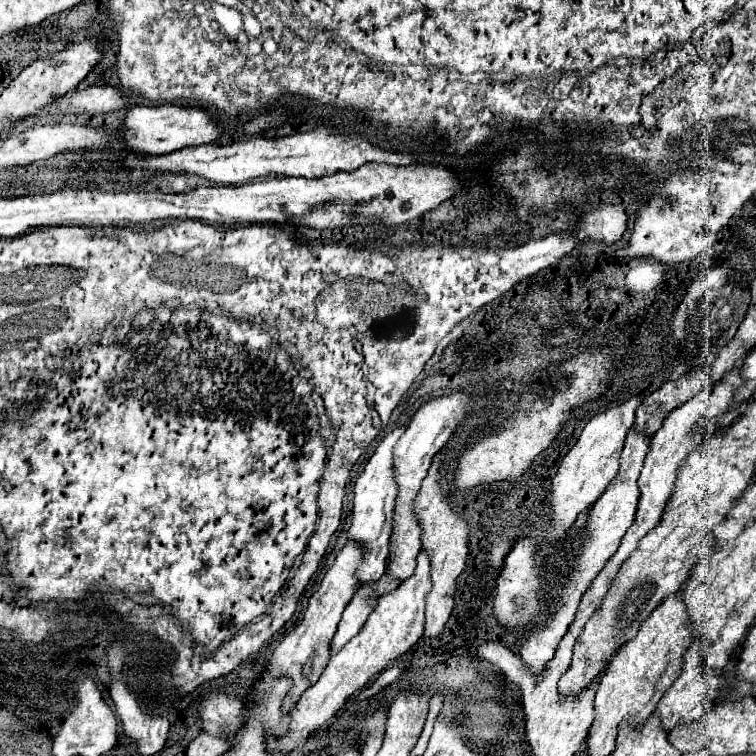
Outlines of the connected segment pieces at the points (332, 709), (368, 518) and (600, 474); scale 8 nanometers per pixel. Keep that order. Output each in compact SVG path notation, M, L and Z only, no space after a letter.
M421 550L417 556L415 574L407 578L397 590L379 598L379 604L367 618L363 630L329 660L327 668L319 676L319 682L315 682L315 686L311 686L303 694L303 698L299 698L293 710L293 720L291 720L291 728L287 736L277 742L279 752L287 754L293 748L297 748L309 736L309 732L325 724L343 706L343 702L351 694L355 694L361 686L365 686L369 678L385 670L393 660L403 656L421 638L423 622L425 622L425 598L427 598L427 590L431 590L431 566L429 564L431 562L427 554Z
M407 424L395 428L383 442L377 446L375 454L369 458L363 474L355 482L355 498L353 498L353 522L349 528L349 538L357 540L367 548L365 560L359 568L359 584L375 582L385 572L385 560L389 556L389 536L391 536L391 522L393 522L393 506L397 496L397 482L393 476L393 448L401 434L407 430Z
M631 396L629 400L623 400L605 412L599 412L593 416L587 426L583 428L581 436L577 438L575 446L567 452L567 456L561 460L557 476L551 484L551 508L553 508L553 530L549 532L549 538L555 540L563 536L577 520L577 516L589 508L609 486L609 482L615 478L619 470L619 454L623 450L623 440L627 430L635 422L635 410L641 404L641 396Z

